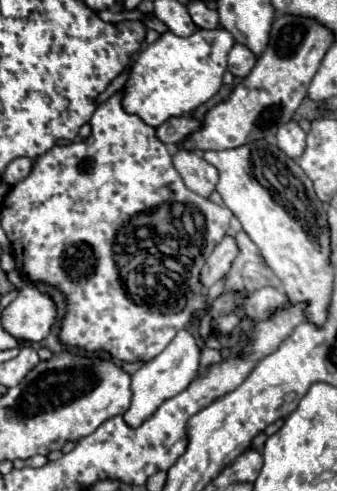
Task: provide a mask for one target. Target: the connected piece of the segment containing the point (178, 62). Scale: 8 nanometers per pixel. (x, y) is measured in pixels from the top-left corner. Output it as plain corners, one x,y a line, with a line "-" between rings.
200,28
186,38
176,36
170,30
164,32
154,44
146,46
144,52
138,54
138,60
134,62
130,78
124,86
124,110
140,116
148,126
154,128
172,116
194,112
220,90
222,74
226,72
226,56
232,46
234,38
224,28

